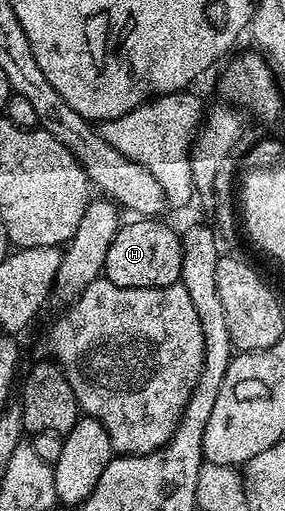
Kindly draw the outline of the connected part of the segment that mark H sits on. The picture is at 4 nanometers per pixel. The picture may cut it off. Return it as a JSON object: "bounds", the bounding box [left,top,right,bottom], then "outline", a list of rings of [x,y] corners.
{"bounds":[103,218,183,288],"outline":[[[141,218],[129,221],[118,229],[115,240],[111,240],[111,248],[107,248],[103,277],[111,280],[111,284],[119,284],[123,288],[163,288],[178,285],[183,268],[181,234],[164,226],[161,220]]]}

